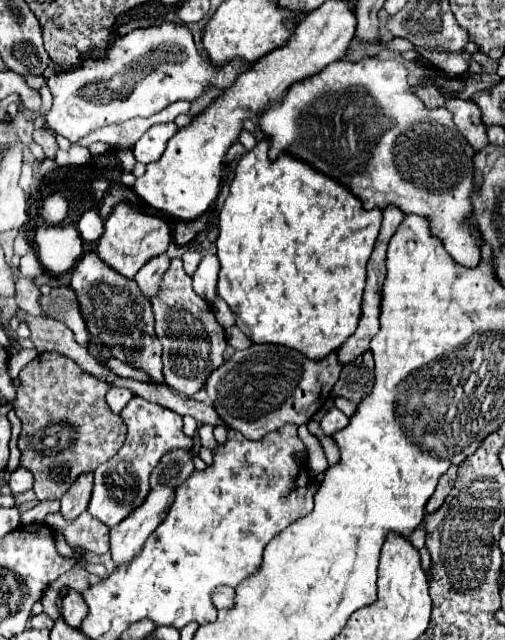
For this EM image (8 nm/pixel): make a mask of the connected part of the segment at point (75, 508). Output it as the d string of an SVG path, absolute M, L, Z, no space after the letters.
M93 472L79 474L77 480L71 484L71 488L61 498L61 514L67 520L73 520L81 512L85 512L89 506L91 490L93 490Z

